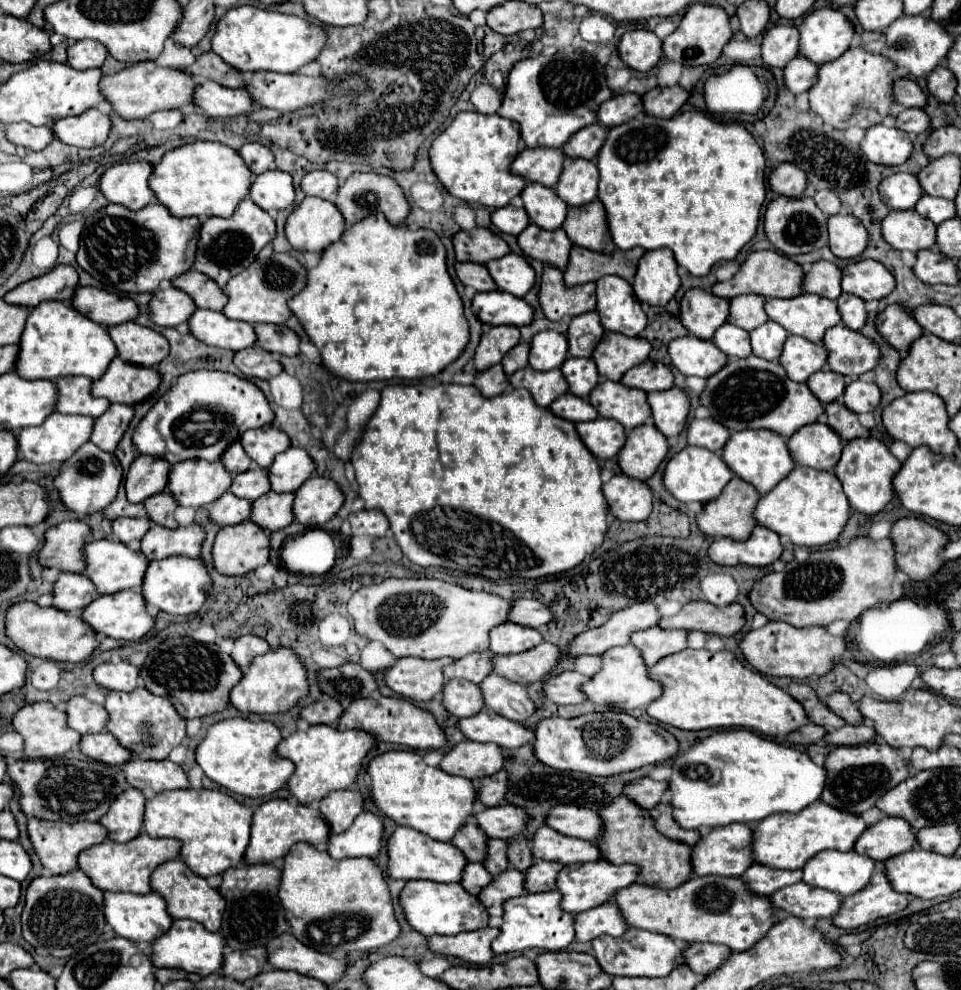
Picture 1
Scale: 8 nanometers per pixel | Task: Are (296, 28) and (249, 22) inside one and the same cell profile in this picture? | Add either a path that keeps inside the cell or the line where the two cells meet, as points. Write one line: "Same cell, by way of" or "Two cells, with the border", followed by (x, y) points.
Same cell, by way of (272, 21)

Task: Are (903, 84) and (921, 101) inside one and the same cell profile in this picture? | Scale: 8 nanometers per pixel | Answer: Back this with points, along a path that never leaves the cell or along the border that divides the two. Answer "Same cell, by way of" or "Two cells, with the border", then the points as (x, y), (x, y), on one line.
Same cell, by way of (914, 90)

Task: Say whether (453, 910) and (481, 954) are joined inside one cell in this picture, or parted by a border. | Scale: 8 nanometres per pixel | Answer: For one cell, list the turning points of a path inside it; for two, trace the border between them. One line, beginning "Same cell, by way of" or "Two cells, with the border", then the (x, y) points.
Two cells, with the border (428, 938), (433, 935), (458, 935), (459, 933), (476, 931), (477, 929), (482, 929), (487, 926)

